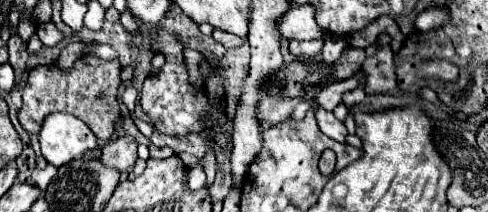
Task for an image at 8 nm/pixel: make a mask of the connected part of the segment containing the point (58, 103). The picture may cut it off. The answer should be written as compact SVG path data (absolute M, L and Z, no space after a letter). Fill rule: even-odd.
M91 55L81 57L75 65L75 71L63 73L57 65L51 67L35 67L29 71L27 85L23 87L23 107L19 109L19 121L29 133L39 133L45 117L55 111L67 111L79 117L97 139L109 139L115 131L115 121L119 119L119 103L117 91L121 85L121 65L117 61L103 61ZM101 87L101 99L97 93Z

